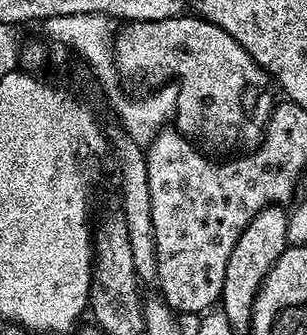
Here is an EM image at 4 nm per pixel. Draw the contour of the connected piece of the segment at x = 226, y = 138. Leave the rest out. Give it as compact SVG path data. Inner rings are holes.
M199 16L184 17L141 22L135 28L128 28L124 34L124 51L116 54L116 69L124 76L140 74L140 78L127 79L127 89L132 92L151 92L175 80L180 91L179 109L196 110L200 106L200 123L196 126L194 142L201 151L216 156L255 151L264 140L264 131L268 129L274 109L274 83L271 76L252 59L246 48L242 48L242 44L238 44L238 40L234 40L234 36L230 36L230 32Z

